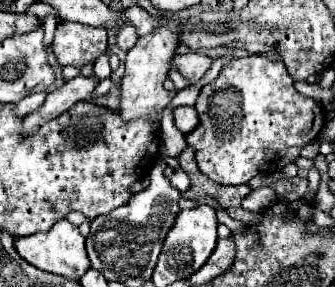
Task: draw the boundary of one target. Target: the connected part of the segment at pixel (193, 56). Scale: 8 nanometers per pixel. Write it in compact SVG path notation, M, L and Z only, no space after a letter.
M189 52L189 54L175 54L171 60L171 68L175 68L177 72L181 72L185 78L191 80L191 84L195 84L211 66L211 58L199 54L199 52Z

